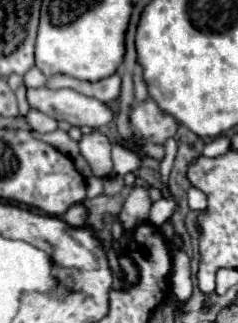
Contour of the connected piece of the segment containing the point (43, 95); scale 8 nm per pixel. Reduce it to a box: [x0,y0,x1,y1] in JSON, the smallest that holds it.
[27,89,115,129]

